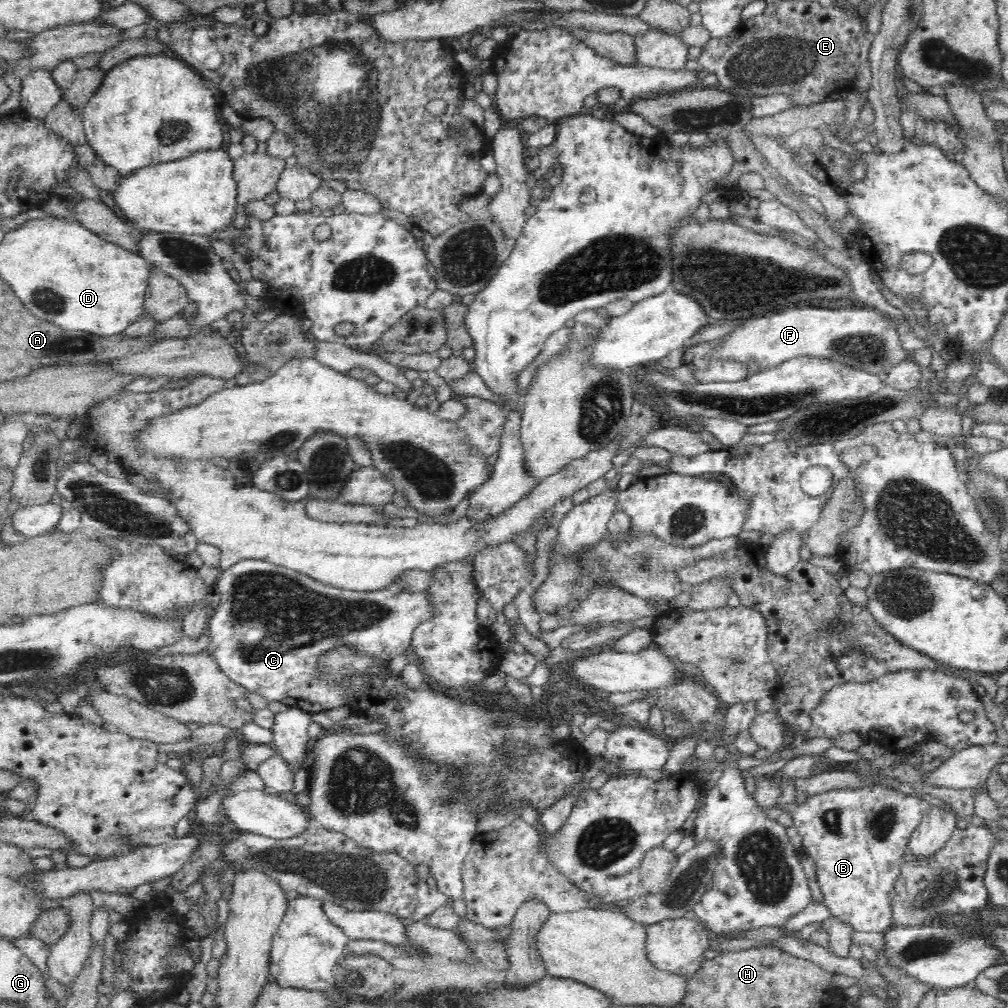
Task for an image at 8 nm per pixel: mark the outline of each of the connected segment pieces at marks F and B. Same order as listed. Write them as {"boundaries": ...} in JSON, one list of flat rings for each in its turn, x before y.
{"boundaries":[[[862,304,852,308,794,308,788,309,784,313,768,315,742,324,738,330,734,330,724,336,724,344,714,350,714,355,718,359,734,358,746,363,748,366,757,364,759,370,766,370,773,366,778,366,785,360,795,356,817,356,837,360,840,363,849,364,854,368,869,372,870,374,888,374,894,366,900,362,911,359,912,353,902,346,902,338,898,333,898,321,874,307]],[[760,776,755,782,756,790,752,792,754,800,762,808,776,808,780,812,790,814,793,825,802,836,803,850,816,863,818,885,822,899,831,916,840,918,858,932,885,932,893,925,892,909,890,909,890,890,894,888,896,878,900,876,899,866,901,856,907,849,907,844,914,829,920,824,920,819,930,808,928,801,900,792,898,789,874,786,874,788,840,788,829,790,807,797,803,804,780,804,782,786,772,780,771,776]]]}

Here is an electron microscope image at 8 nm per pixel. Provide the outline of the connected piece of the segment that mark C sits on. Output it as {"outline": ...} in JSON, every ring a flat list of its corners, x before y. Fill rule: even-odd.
{"outline":[[248,559,241,560,236,564,230,565,227,569,223,568,216,580,218,589,220,591,219,603,215,613,211,616,208,622,207,632,210,633,210,646,206,651,210,651,214,655,214,660,218,661,218,665,222,672,226,674,233,682,240,684,242,687,247,688,249,692,256,692,268,701,278,700,291,707,300,708,309,713,318,713,331,708,338,708,339,706,348,705,350,700,358,692,366,690,367,687,373,686,375,680,374,676,378,676,378,671,388,666,388,662,396,656,404,652,410,651,411,642,413,639,413,630,426,618,431,615,431,607,427,601,427,593,425,592,397,592,392,589,378,590,376,592,354,592,352,590,342,590,334,588,333,586,318,582,311,579,309,576,290,570,288,568,276,566,265,560],[346,647,350,648,356,656,367,656,377,662,377,668,374,672,370,672,370,668,365,671,350,671,346,680,330,680,329,674,326,673,325,668,321,668,322,656,327,656,334,648]]}

